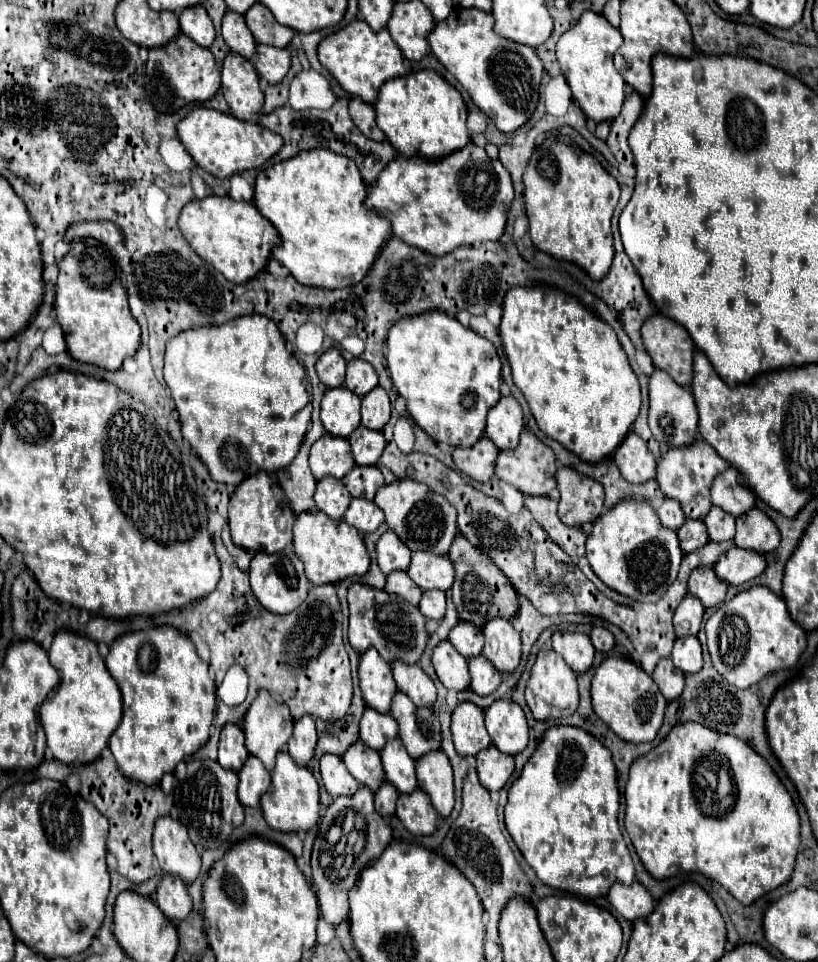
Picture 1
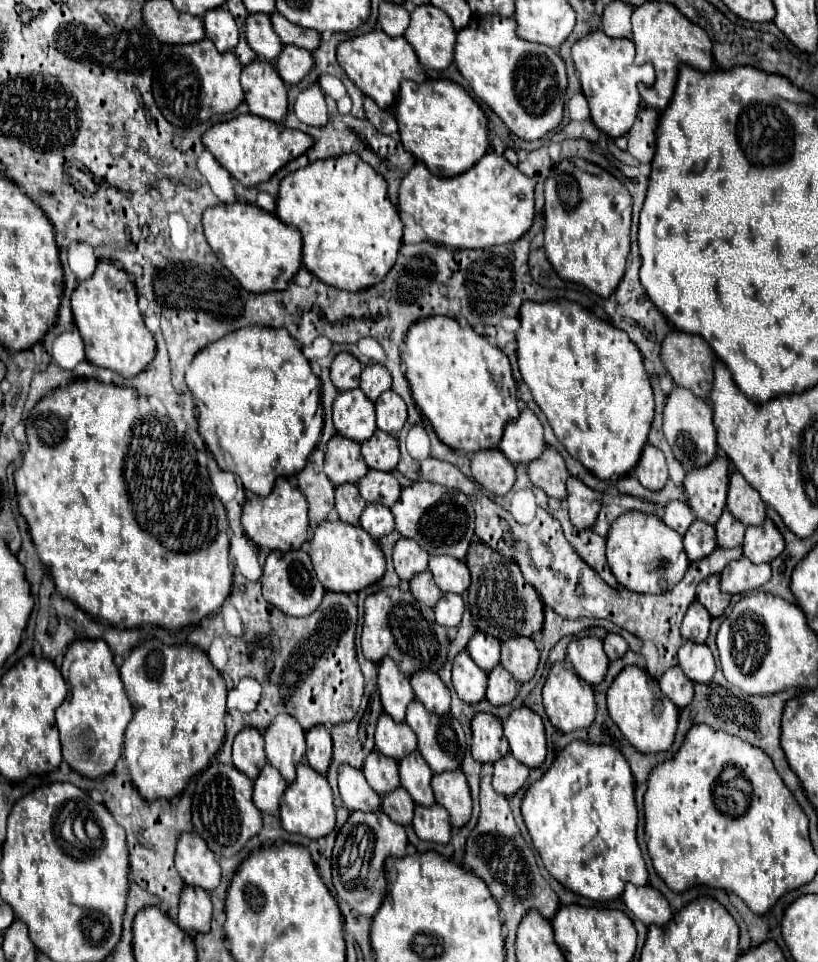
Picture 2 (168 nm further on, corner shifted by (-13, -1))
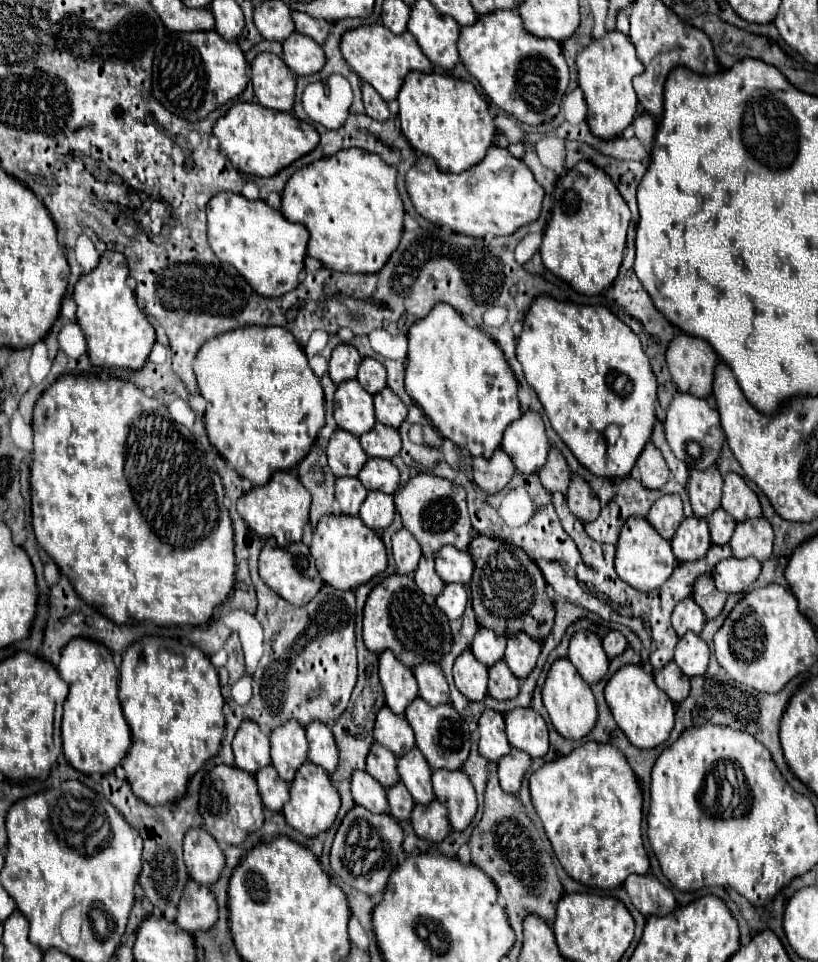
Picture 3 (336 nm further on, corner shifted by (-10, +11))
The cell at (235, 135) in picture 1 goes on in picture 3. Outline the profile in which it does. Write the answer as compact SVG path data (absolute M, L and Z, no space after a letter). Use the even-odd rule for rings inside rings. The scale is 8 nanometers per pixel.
M236 102L216 120L212 134L218 138L220 150L226 158L248 176L274 176L296 158L314 150L320 140L316 128L304 120L298 120L292 112L272 112L252 102Z

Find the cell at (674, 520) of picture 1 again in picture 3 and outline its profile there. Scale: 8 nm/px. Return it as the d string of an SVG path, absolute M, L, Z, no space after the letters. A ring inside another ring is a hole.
M664 494L662 498L658 498L654 502L654 506L648 512L650 524L664 536L664 538L672 538L676 528L680 526L680 522L684 520L684 512L682 512L682 500L676 494Z

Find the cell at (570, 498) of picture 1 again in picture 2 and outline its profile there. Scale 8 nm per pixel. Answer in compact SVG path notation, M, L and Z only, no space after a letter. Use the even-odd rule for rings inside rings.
M569 476L567 480L567 506L569 506L569 518L575 528L585 530L591 528L597 520L599 508L601 508L601 494L587 488L581 480Z

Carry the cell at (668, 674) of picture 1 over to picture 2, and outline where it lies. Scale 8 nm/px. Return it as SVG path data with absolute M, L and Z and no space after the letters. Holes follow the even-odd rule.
M679 666L669 668L659 678L659 688L677 708L685 708L693 700L693 682L681 672Z

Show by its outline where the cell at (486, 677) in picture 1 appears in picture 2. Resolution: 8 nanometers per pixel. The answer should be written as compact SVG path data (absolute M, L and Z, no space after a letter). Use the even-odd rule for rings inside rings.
M497 666L489 672L489 686L487 686L487 700L493 706L503 706L513 702L517 696L517 682L515 678L503 668Z

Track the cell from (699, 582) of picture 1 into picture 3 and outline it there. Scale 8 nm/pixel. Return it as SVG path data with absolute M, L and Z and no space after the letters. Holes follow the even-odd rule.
M704 574L700 576L696 582L694 582L694 592L692 592L692 598L700 604L700 608L704 610L706 618L712 620L716 618L724 604L726 604L726 594L722 594L716 586L714 586L714 578L710 574Z

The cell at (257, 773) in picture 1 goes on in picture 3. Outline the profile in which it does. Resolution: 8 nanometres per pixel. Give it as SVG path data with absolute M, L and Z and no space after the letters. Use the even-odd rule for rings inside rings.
M264 766L262 770L256 772L256 782L258 782L258 792L262 796L262 802L268 810L274 810L274 812L280 812L282 806L286 804L288 800L288 782L282 780L278 776L278 772L274 770L274 766Z

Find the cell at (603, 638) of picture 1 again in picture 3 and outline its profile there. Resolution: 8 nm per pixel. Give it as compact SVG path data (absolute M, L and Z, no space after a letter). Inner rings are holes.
M610 630L610 632L604 636L602 642L604 642L604 652L608 654L608 658L614 658L614 656L622 654L624 648L628 646L626 638L624 638L620 632L616 632L616 630Z

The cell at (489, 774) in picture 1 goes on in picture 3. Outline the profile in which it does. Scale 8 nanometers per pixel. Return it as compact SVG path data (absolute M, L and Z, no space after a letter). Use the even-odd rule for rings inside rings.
M512 748L510 754L502 756L498 760L498 780L500 780L502 790L516 794L520 790L524 772L528 770L530 762L532 762L532 758L518 748Z

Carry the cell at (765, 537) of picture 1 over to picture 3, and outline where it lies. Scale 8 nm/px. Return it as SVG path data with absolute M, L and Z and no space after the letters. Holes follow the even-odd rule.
M760 516L760 518L744 520L736 524L736 530L730 540L730 548L736 558L754 556L762 562L770 558L772 542L774 542L772 526L770 522L766 522L764 516Z

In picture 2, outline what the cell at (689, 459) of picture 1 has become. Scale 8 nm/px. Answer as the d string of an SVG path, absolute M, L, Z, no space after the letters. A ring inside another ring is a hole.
M715 458L711 464L691 470L685 478L689 506L693 514L707 524L715 524L723 514L729 484L727 466L727 458Z

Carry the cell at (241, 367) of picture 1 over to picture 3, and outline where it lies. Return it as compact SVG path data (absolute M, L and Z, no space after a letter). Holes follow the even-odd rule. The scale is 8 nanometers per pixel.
M242 326L238 330L228 330L226 334L218 334L218 338L210 338L210 342L206 342L206 346L202 346L202 350L198 350L196 360L194 360L194 374L196 374L196 380L198 380L200 394L206 400L204 424L206 424L206 432L208 432L208 438L210 438L212 446L230 462L230 466L242 478L248 478L254 486L266 484L276 470L290 470L292 466L296 466L308 454L310 446L314 444L314 440L316 440L316 436L320 432L320 428L324 426L324 392L322 392L322 384L320 384L318 376L312 372L304 350L294 340L290 330L272 328L272 326Z

